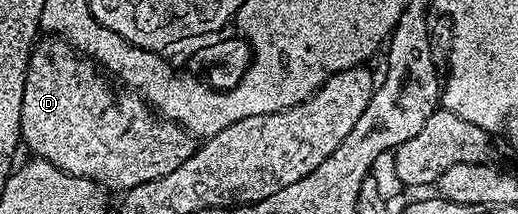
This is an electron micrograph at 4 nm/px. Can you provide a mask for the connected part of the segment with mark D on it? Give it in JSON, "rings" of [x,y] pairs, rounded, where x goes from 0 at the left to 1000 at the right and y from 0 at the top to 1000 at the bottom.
{"rings":[[[114,206],[77,224],[60,308],[60,355],[48,346],[48,458],[41,477],[37,626],[62,734],[93,748],[120,804],[135,822],[160,822],[207,888],[243,888],[272,869],[272,850],[334,813],[334,794],[342,794],[357,738],[373,724],[380,687],[378,640],[359,598],[301,537],[274,444],[247,439],[230,495],[218,495],[214,435],[207,430],[207,402],[183,355],[176,313],[147,280],[129,243],[129,224]]]}

